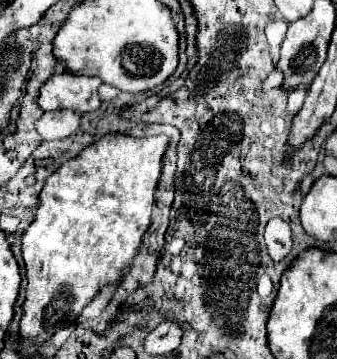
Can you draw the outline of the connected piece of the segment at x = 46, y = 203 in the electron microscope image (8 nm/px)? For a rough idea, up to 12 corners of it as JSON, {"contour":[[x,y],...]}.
{"contour":[[167,136],[61,164],[23,234],[21,340],[117,284]]}

